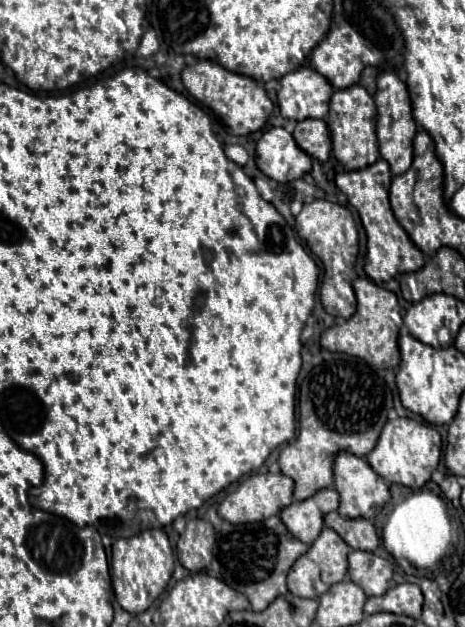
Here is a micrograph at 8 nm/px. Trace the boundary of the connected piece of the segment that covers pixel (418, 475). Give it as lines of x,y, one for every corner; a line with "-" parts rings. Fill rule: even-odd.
397,417
385,423
375,449
367,455
367,461
373,467
373,471
385,481
417,489
423,487
429,481
431,473
437,469
441,459
441,447
441,435
435,429
409,417

